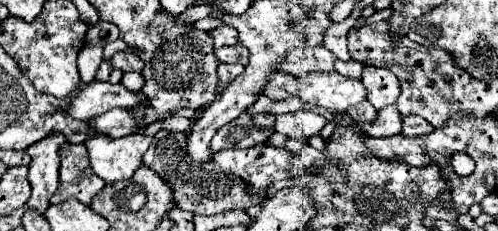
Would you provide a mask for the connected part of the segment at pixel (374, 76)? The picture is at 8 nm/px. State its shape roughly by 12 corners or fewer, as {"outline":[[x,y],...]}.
{"outline":[[364,67],[360,81],[374,109],[396,103],[398,79],[384,67]]}

